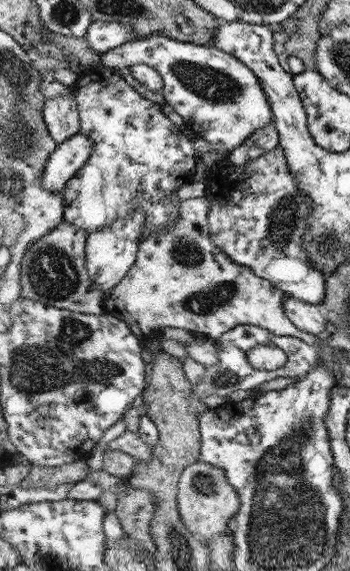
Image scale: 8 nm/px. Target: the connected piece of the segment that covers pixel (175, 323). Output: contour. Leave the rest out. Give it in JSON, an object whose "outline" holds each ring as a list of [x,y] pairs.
{"outline":[[[206,196],[186,200],[181,217],[165,231],[150,234],[141,242],[141,252],[129,275],[107,294],[111,315],[130,324],[145,341],[160,336],[166,328],[195,331],[218,341],[239,325],[266,329],[274,337],[288,336],[316,348],[322,340],[298,329],[285,314],[284,300],[289,294],[253,273],[248,266],[234,262],[216,242],[209,225],[213,202]]]}

